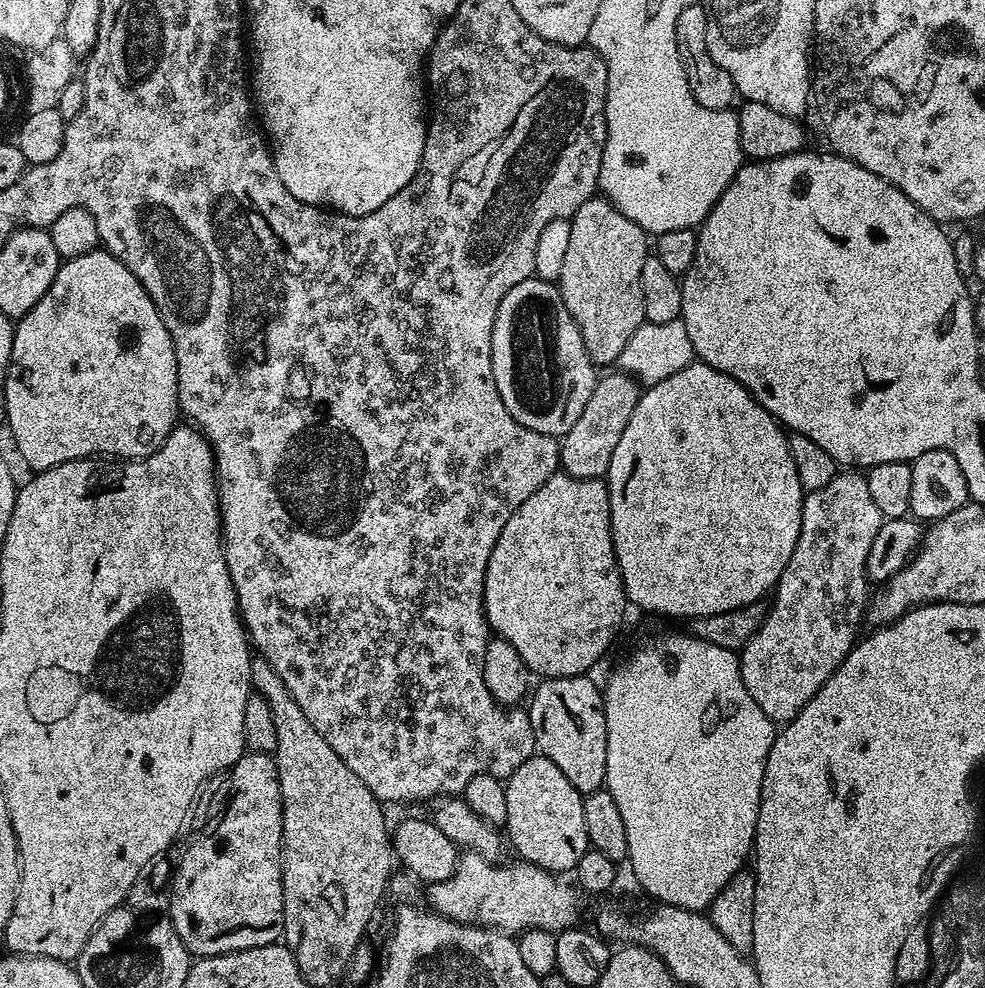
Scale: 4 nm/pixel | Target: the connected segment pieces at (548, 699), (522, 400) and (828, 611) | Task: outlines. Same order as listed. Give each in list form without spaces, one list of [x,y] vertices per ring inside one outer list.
[[[591,675],[582,676],[554,676],[544,678],[539,681],[540,685],[535,685],[534,691],[531,693],[530,701],[532,705],[526,708],[528,714],[528,727],[534,730],[534,742],[536,743],[537,753],[546,758],[550,758],[550,762],[554,762],[554,766],[558,766],[558,770],[562,770],[562,774],[570,782],[570,786],[574,786],[574,790],[578,790],[581,794],[589,792],[599,792],[604,788],[604,779],[606,778],[606,714],[604,713],[604,694],[601,685],[592,681]]]
[[[520,280],[518,286],[507,289],[502,302],[496,306],[494,326],[488,337],[490,375],[496,383],[496,394],[510,410],[515,423],[526,426],[529,432],[537,432],[546,438],[563,438],[578,422],[598,379],[597,365],[592,363],[582,342],[582,334],[560,297],[559,287],[550,280]]]
[[[856,470],[841,471],[833,480],[826,482],[822,490],[805,495],[802,530],[798,534],[794,554],[790,554],[790,562],[776,583],[771,597],[772,605],[767,605],[760,629],[738,653],[742,682],[746,682],[750,698],[762,706],[762,714],[766,714],[773,724],[783,726],[793,720],[802,706],[806,706],[806,702],[818,694],[830,674],[838,670],[852,645],[857,643],[856,631],[860,628],[860,620],[862,624],[862,613],[870,603],[866,558],[885,519],[870,495],[870,486],[866,486],[864,476]]]

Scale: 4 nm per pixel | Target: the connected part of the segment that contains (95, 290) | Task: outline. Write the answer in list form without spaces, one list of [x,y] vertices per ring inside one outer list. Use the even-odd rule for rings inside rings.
[[[97,250],[90,254],[82,254],[73,260],[61,263],[58,274],[54,274],[54,282],[50,282],[50,290],[38,298],[34,310],[19,317],[15,321],[14,346],[8,363],[6,374],[6,427],[12,431],[12,440],[20,451],[20,456],[36,472],[44,472],[48,468],[58,466],[62,462],[99,457],[99,452],[108,456],[125,456],[125,461],[142,460],[154,454],[166,442],[166,438],[177,427],[176,412],[181,411],[178,398],[178,362],[176,361],[176,341],[170,336],[170,330],[160,317],[160,309],[150,294],[146,294],[144,282],[134,278],[130,270],[118,258],[114,258],[106,250]]]

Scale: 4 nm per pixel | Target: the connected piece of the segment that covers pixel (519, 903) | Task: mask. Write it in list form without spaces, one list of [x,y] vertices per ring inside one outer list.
[[[465,851],[459,857],[454,874],[427,889],[427,903],[447,920],[457,920],[460,924],[475,924],[481,928],[495,928],[509,934],[529,932],[531,928],[541,928],[559,934],[581,923],[582,896],[571,883],[568,885],[564,881],[567,879],[527,862],[515,862],[516,864],[512,865],[504,863],[487,860],[485,856],[479,856],[476,852]]]

